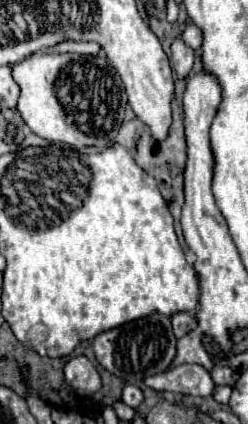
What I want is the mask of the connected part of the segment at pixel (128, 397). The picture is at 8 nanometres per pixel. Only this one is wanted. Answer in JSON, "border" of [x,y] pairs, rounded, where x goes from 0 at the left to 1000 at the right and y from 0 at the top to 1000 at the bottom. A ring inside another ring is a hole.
{"border":[[[504,908],[492,925],[492,946],[508,955],[548,962],[577,946],[577,927],[569,927],[569,917],[552,908]]]}

